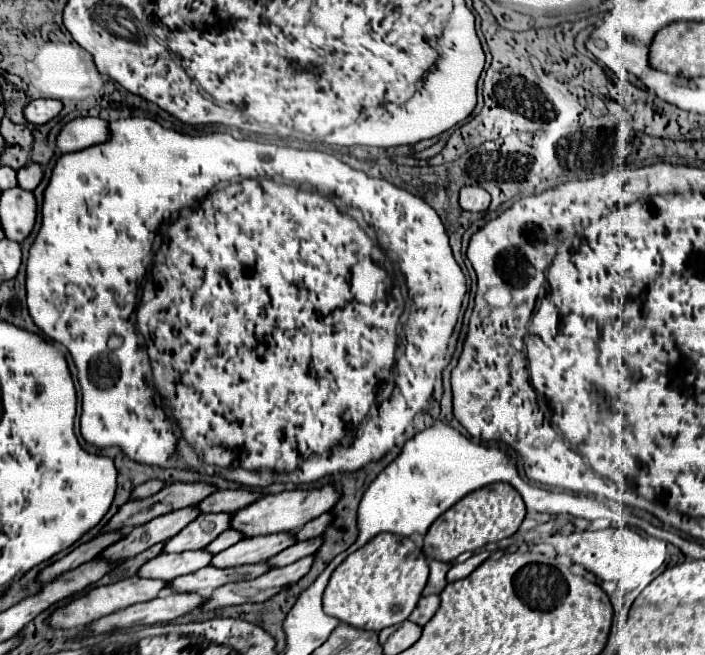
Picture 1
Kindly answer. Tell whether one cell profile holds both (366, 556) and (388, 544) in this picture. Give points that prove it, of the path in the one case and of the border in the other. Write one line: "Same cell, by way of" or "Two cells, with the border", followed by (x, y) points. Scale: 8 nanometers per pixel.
Same cell, by way of (379, 544)

